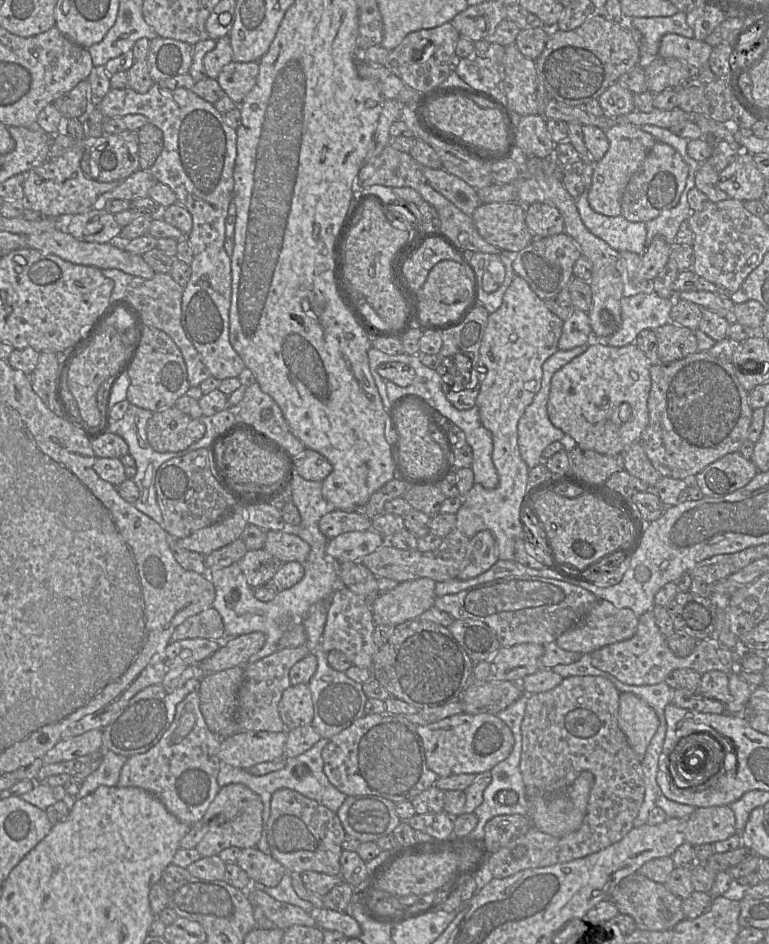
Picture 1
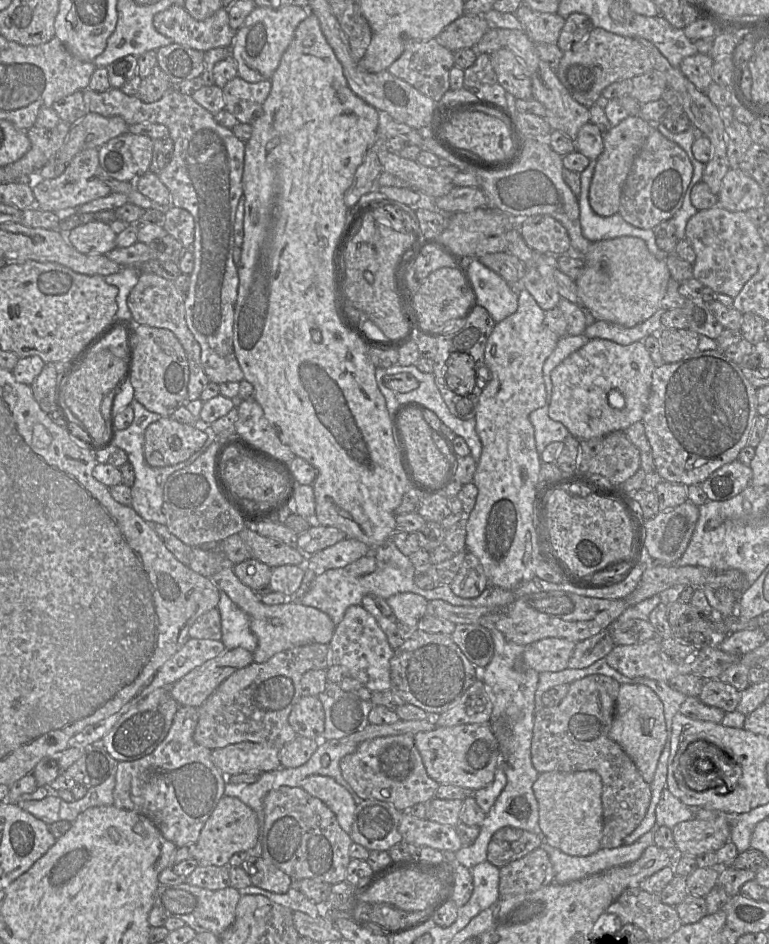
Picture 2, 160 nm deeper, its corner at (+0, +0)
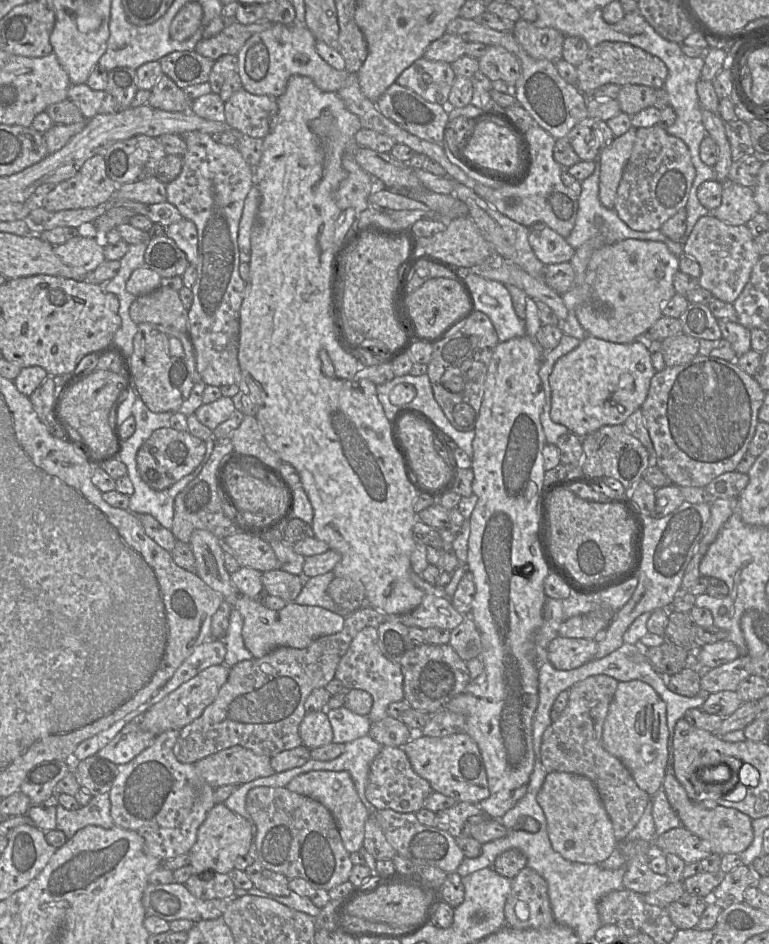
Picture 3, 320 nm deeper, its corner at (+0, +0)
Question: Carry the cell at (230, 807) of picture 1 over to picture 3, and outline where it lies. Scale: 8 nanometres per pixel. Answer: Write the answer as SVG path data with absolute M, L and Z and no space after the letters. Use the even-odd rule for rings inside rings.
M224 803L215 804L198 828L196 842L189 851L193 874L206 870L228 874L234 869L237 857L248 854L251 842L251 825L241 815L231 811Z

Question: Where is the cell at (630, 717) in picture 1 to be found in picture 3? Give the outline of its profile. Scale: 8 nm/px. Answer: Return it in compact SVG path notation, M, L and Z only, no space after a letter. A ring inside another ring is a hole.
M641 680L619 682L604 722L602 746L625 765L638 787L650 796L662 788L668 737L666 704L656 691Z

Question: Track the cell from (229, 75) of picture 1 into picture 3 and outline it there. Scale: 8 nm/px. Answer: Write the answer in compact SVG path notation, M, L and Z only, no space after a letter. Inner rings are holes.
M244 88L236 91L225 102L225 122L241 133L264 139L278 113L277 98L254 95Z

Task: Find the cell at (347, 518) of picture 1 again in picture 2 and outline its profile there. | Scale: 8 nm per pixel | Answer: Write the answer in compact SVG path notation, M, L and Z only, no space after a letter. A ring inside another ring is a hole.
M317 520L308 521L310 528L302 534L298 534L298 548L304 555L312 555L320 550L336 544L345 539L346 534L338 528L322 526Z

